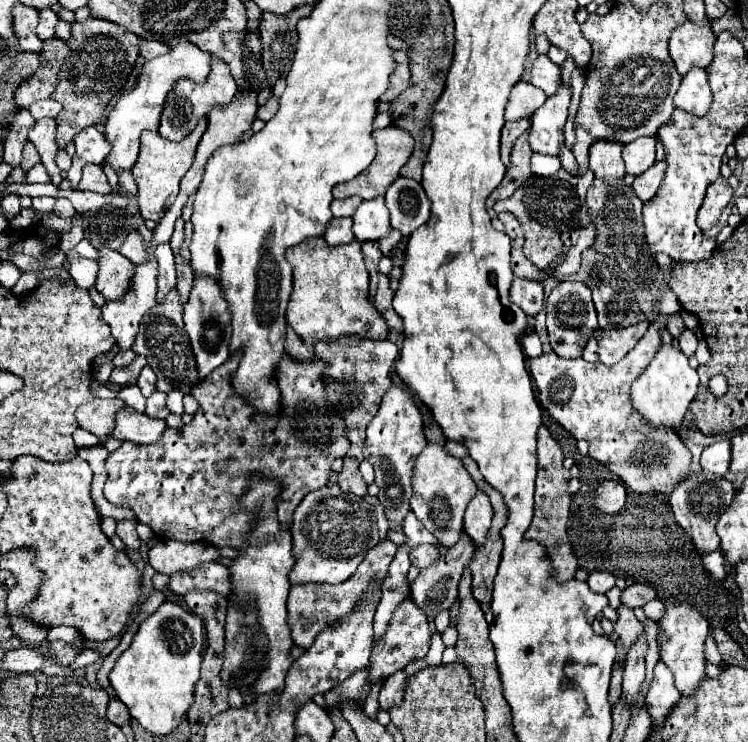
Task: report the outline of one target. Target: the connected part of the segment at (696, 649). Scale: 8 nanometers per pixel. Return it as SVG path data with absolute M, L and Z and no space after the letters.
M666 599L664 601L664 617L658 623L660 629L660 639L658 639L658 651L660 651L660 659L668 665L668 669L674 673L676 679L676 689L682 695L690 695L694 693L694 687L698 687L698 683L702 681L702 677L706 675L704 671L704 639L708 633L708 619L690 603L686 601L676 601L676 599Z

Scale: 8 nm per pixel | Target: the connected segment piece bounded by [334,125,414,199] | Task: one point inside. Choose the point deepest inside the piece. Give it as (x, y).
(394, 145)

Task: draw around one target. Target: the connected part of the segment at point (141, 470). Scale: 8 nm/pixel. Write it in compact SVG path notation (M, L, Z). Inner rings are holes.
M240 355L230 357L224 365L214 369L210 377L202 379L194 385L192 395L198 401L200 409L194 413L192 423L182 425L180 429L166 427L162 437L152 445L136 445L136 443L122 443L116 451L108 453L104 467L108 473L104 485L104 497L118 507L128 507L134 511L136 521L148 525L156 537L160 539L176 539L184 543L194 541L208 541L218 547L246 547L246 533L250 531L250 515L234 511L238 497L248 487L248 479L252 471L260 471L264 477L278 479L284 485L278 503L278 519L282 527L290 527L290 519L298 503L314 489L320 489L328 481L328 471L332 469L332 461L336 457L344 457L348 449L344 421L332 413L324 397L322 375L324 363L312 359L310 363L296 363L286 355L280 361L276 371L276 379L280 383L282 393L282 409L278 419L268 419L258 415L252 405L248 405L242 397L238 397L230 385L230 375L238 367Z

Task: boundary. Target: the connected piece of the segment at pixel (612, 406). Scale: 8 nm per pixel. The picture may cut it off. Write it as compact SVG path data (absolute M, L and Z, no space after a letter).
M658 317L656 321L650 323L646 335L638 341L638 345L616 365L602 365L602 363L588 363L582 357L576 359L564 359L558 357L556 353L544 353L538 359L530 359L530 373L536 381L536 387L540 391L540 403L542 407L550 413L554 421L558 421L566 431L572 433L574 439L584 439L588 441L590 449L588 455L608 467L614 475L618 475L634 493L640 495L658 495L662 499L670 499L672 491L682 483L682 479L688 477L690 473L690 463L692 463L692 453L684 445L684 441L678 437L674 429L668 427L654 427L648 421L642 419L642 415L634 409L632 399L630 399L630 385L634 377L650 363L650 357L658 351L660 333L658 329L666 325L666 317Z

